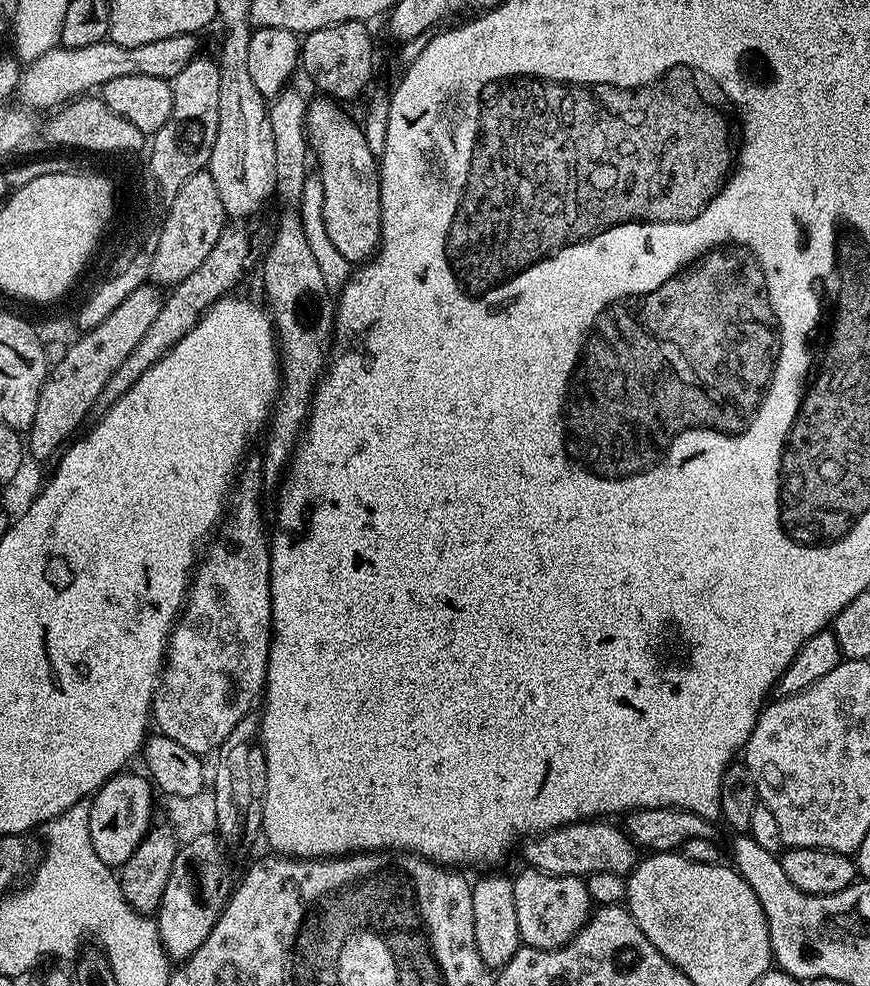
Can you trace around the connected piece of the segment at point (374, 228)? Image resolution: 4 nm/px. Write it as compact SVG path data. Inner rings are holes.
M314 98L308 100L308 115L306 117L306 123L308 126L308 143L310 145L311 155L314 157L314 164L318 169L318 175L322 180L323 185L323 207L322 207L322 221L325 223L326 238L330 238L334 247L343 258L346 258L352 266L360 266L365 262L372 259L376 255L380 246L380 231L382 230L382 202L380 201L380 165L378 163L378 157L374 154L370 154L370 146L366 144L366 134L363 127L359 123L356 124L343 112L341 105L337 101L331 98L316 98L320 100L314 100Z

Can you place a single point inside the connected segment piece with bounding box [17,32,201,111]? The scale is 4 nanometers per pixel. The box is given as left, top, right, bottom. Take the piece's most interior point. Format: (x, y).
(62, 74)

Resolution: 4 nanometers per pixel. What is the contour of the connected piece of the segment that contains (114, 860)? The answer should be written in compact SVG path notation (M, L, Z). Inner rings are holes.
M125 770L119 776L112 776L91 797L90 842L94 842L98 858L102 858L102 862L109 866L125 864L130 854L138 850L138 846L144 841L144 835L154 823L153 785L143 775L131 776L130 773L131 771Z

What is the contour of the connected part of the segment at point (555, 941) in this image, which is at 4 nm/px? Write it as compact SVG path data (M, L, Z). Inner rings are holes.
M536 868L523 871L515 873L512 881L521 941L530 948L560 948L570 943L594 911L587 883L578 876L551 876Z

